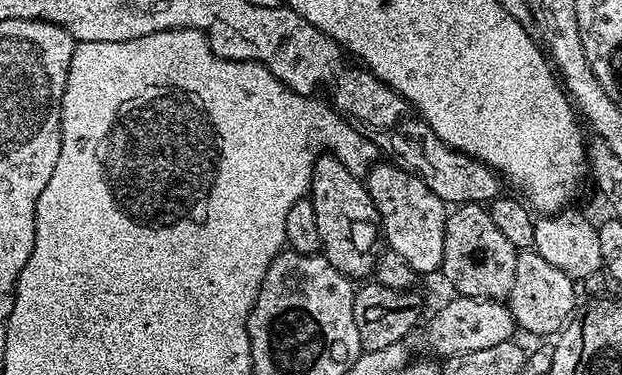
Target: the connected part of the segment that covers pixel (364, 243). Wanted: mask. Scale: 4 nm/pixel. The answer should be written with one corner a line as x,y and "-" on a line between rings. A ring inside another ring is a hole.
323,155
315,163
308,196
315,207
315,223
319,227
321,253
347,278
368,278
377,264
379,252
379,222
377,208
371,195
365,190
362,178
356,177
339,159

